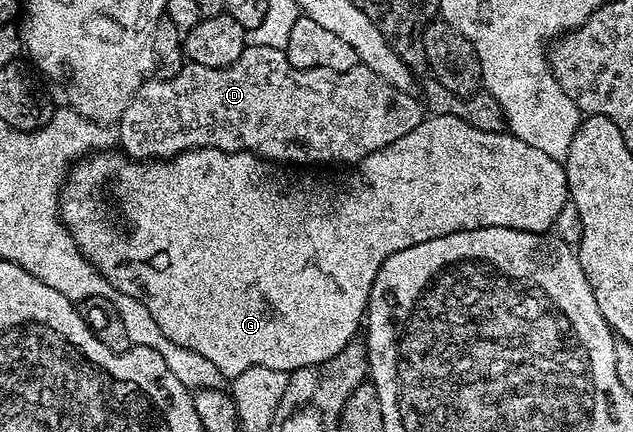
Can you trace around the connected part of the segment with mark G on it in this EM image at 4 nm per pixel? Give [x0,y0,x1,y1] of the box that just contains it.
[59,114,569,377]

